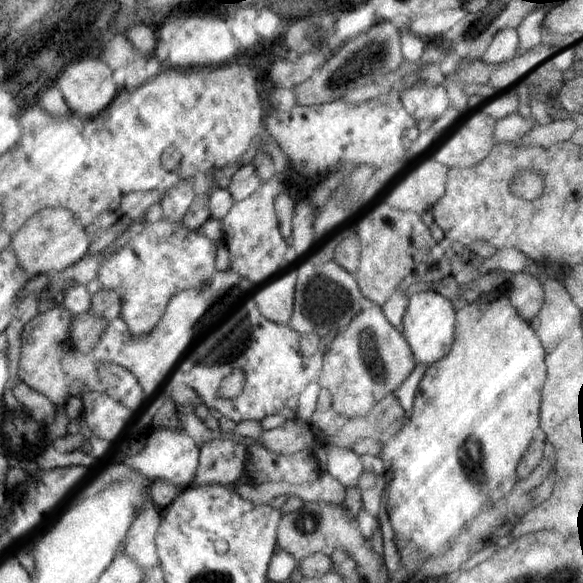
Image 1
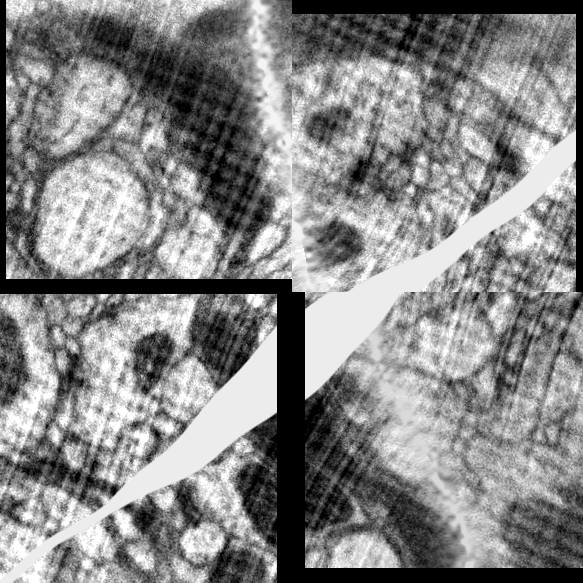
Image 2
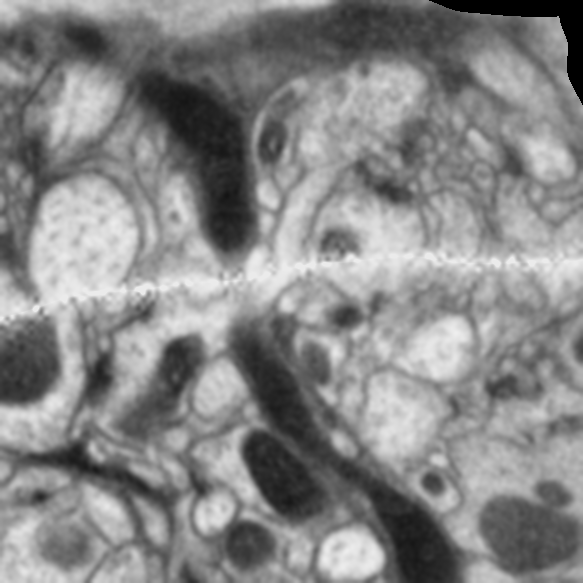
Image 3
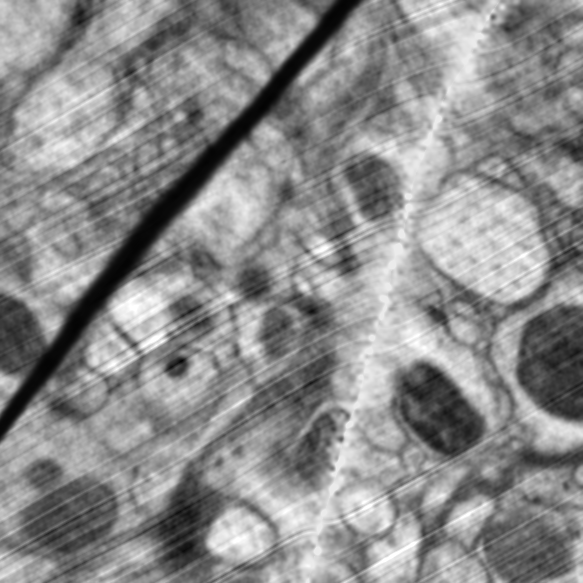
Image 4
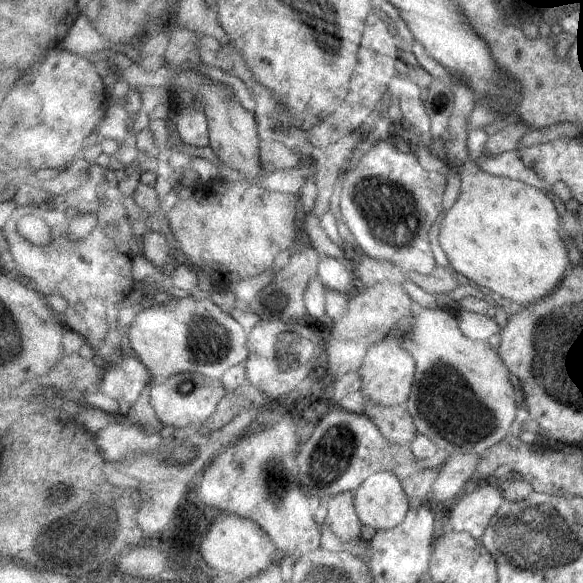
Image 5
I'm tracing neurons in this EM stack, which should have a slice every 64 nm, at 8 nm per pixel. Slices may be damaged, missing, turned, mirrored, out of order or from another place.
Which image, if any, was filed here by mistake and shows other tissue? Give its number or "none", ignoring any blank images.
1

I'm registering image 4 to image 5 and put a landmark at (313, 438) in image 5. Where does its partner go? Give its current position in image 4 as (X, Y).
(311, 421)

